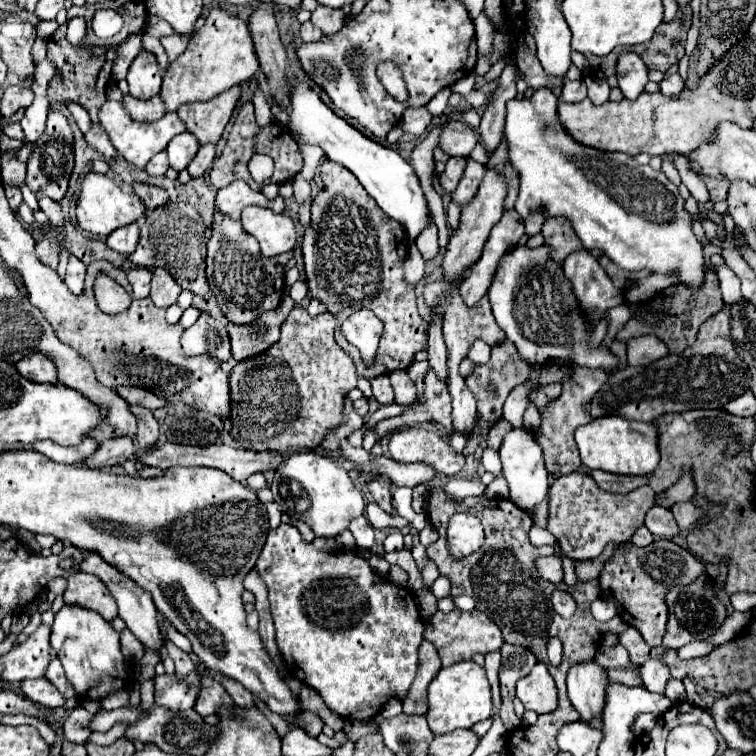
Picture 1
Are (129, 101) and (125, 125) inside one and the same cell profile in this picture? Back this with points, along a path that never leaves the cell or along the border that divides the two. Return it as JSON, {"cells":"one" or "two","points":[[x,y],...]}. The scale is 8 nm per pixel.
{"cells":"two","points":[[122,102],[131,118],[137,122],[154,122],[155,120],[160,120],[168,113]]}

